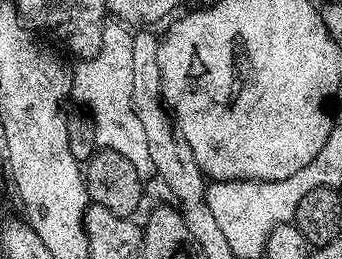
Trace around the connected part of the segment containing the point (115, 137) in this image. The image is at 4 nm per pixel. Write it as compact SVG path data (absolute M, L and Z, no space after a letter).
M110 21L102 28L102 44L98 46L98 52L95 55L83 58L82 63L72 71L72 82L70 93L73 102L83 103L90 112L89 118L94 125L94 136L98 142L98 147L103 151L120 153L120 157L136 169L136 173L144 181L150 181L155 178L155 171L152 165L151 154L148 153L147 138L144 137L143 126L140 121L136 121L136 116L132 113L132 45L134 36L121 22Z

